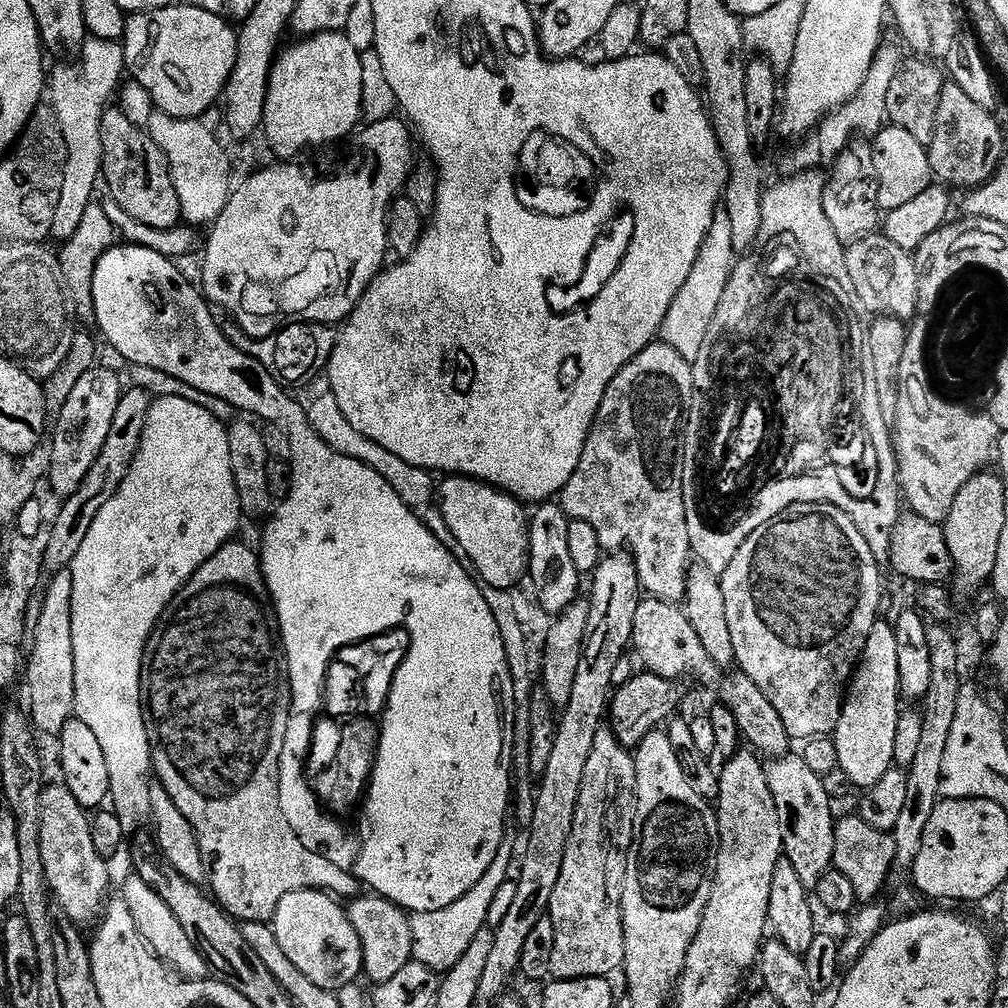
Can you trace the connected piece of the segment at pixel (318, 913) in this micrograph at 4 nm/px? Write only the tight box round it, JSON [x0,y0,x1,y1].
[272,889,364,992]

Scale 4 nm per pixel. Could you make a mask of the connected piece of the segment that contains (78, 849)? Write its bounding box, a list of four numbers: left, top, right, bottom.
[42,783,109,926]

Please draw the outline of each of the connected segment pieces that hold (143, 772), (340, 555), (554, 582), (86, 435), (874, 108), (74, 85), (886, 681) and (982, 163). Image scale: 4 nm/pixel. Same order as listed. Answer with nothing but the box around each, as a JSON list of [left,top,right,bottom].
[[70,396,242,833],[90,242,514,914],[527,502,582,614],[46,366,121,498],[816,42,902,163],[50,39,125,242],[834,622,902,790],[926,83,1005,190]]

